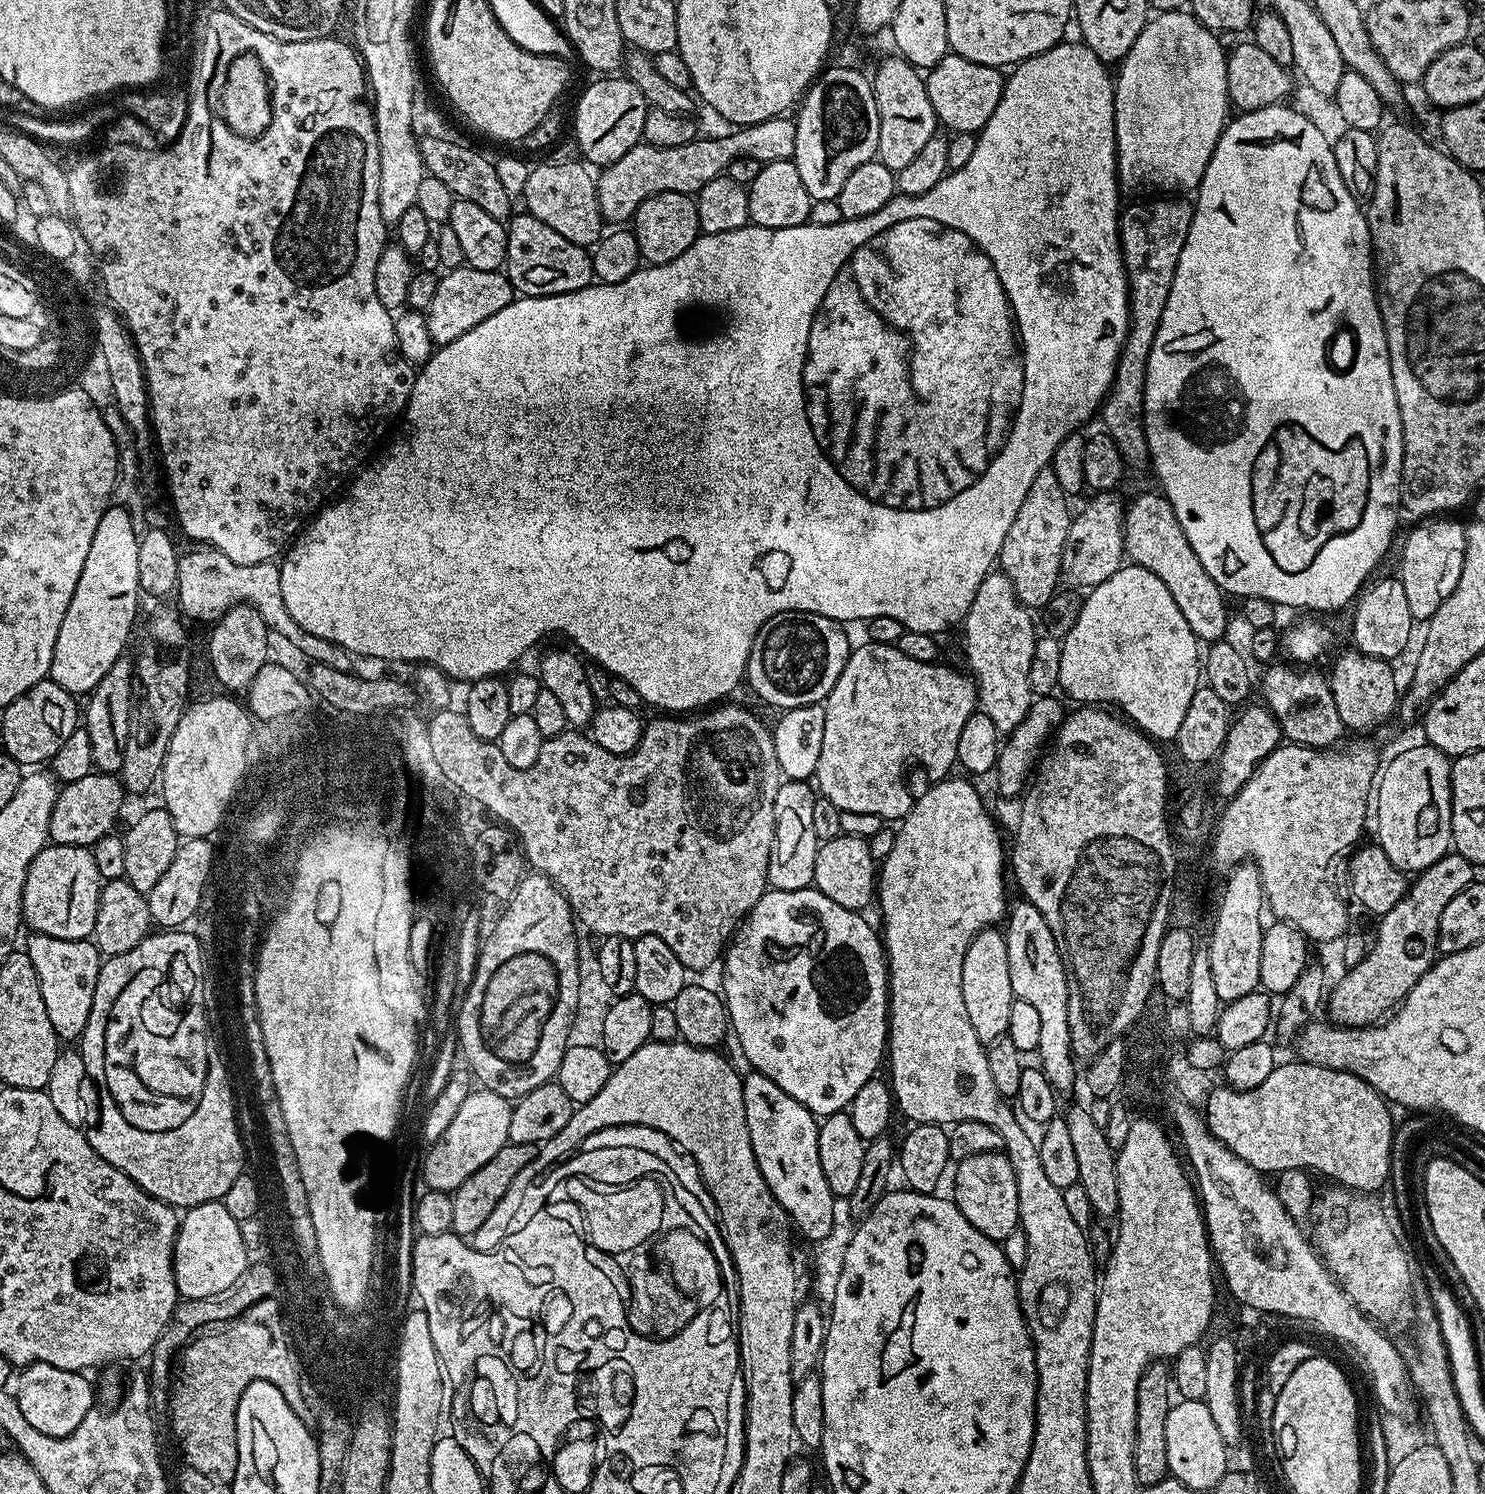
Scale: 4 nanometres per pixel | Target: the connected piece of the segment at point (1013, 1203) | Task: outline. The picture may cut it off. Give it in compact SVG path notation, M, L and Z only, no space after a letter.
M1003 1151L974 1154L959 1161L956 1168L956 1196L954 1203L960 1207L961 1214L986 1238L1003 1242L1018 1228L1020 1222L1020 1203L1018 1202L1018 1182L1012 1161Z

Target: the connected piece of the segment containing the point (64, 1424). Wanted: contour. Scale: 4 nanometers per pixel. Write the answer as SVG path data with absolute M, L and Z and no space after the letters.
M46 1362L27 1365L14 1384L14 1395L25 1419L48 1439L68 1437L81 1425L86 1414L93 1411L92 1384L82 1372L58 1370Z

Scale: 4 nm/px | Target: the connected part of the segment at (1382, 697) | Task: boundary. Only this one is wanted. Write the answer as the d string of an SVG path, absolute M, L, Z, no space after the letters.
M1355 650L1344 652L1332 664L1328 676L1328 685L1334 694L1334 706L1338 706L1338 718L1342 718L1345 729L1356 731L1356 734L1368 734L1371 728L1379 726L1383 720L1392 716L1396 708L1396 676L1392 673L1393 665L1386 660L1379 660Z

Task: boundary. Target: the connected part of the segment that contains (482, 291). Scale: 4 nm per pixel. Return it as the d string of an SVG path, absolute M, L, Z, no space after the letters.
M465 266L447 269L443 275L437 279L434 298L430 298L430 306L426 309L433 345L443 346L462 338L462 334L466 334L466 330L474 330L474 326L478 326L478 322L486 322L486 318L498 314L498 310L502 310L502 306L510 306L510 302L514 299L512 283L508 281L508 277L503 271L474 270Z

